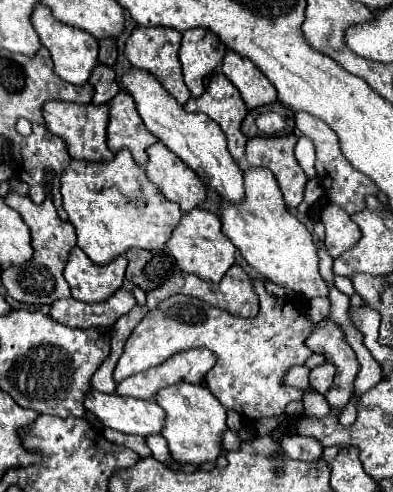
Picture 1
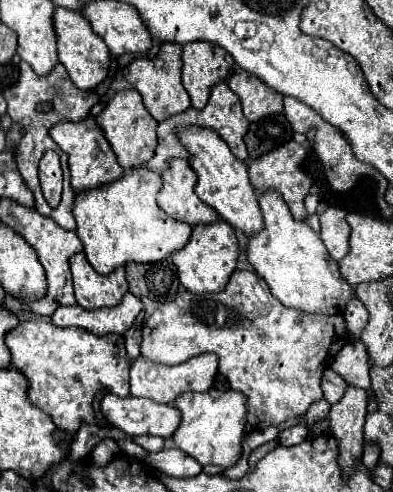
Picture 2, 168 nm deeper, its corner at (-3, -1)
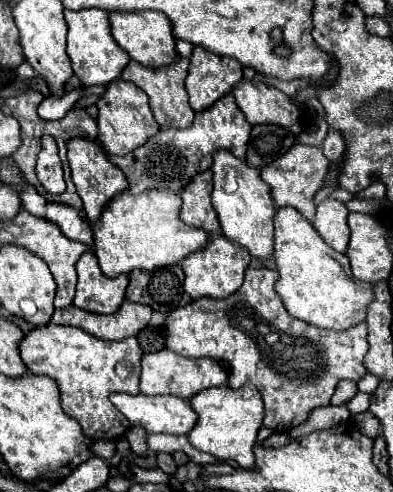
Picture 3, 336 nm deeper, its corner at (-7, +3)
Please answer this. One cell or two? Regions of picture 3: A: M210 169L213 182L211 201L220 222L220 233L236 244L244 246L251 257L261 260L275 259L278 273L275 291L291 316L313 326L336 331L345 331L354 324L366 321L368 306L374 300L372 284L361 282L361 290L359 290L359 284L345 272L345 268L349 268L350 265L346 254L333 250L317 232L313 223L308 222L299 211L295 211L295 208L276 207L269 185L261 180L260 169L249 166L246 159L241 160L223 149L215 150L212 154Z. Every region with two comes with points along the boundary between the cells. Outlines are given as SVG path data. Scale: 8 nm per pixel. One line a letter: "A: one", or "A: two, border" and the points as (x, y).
A: two, border (276, 207), (273, 217), (272, 257)

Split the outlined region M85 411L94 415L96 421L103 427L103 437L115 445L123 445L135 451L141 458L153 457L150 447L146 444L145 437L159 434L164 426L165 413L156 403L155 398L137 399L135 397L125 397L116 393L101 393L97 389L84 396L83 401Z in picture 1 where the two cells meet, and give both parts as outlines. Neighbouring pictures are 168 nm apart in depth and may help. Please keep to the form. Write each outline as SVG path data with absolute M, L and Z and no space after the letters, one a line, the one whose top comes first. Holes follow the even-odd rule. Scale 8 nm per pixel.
M91 388L91 391L88 391L84 396L83 405L85 411L92 413L103 428L119 431L119 433L138 435L145 438L148 435L161 433L162 426L164 426L165 413L158 406L155 398L137 399L116 393L101 393L101 391Z
M103 428L103 437L112 444L123 445L123 447L132 449L141 458L153 457L150 447L146 444L146 439L142 436L119 433L119 431Z

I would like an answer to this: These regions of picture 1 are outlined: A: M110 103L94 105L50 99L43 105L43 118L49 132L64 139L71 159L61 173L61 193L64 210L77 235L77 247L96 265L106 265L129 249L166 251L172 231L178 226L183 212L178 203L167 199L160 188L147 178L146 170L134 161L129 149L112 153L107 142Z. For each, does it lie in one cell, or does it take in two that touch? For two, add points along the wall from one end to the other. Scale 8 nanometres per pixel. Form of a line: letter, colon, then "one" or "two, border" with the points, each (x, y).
A: two, border (115, 154), (111, 159), (100, 161), (71, 158)

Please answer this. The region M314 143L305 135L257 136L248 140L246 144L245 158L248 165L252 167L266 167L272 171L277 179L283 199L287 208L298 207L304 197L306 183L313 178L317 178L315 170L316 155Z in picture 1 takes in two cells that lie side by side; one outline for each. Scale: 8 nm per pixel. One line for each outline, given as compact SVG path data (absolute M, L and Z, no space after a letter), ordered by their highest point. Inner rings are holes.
M275 135L275 136L257 136L248 140L246 144L245 158L248 160L248 165L252 167L266 167L272 171L272 174L277 179L280 190L283 193L283 199L287 208L298 207L304 197L304 189L309 181L307 175L300 167L296 157L294 156L294 148L298 143L299 136L294 135Z
M305 135L299 136L298 139L298 143L294 148L294 156L296 157L298 163L300 163L300 167L303 168L302 170L307 175L306 177L308 180L317 178L318 174L315 170L316 149L314 148L314 143L310 138L305 137Z

